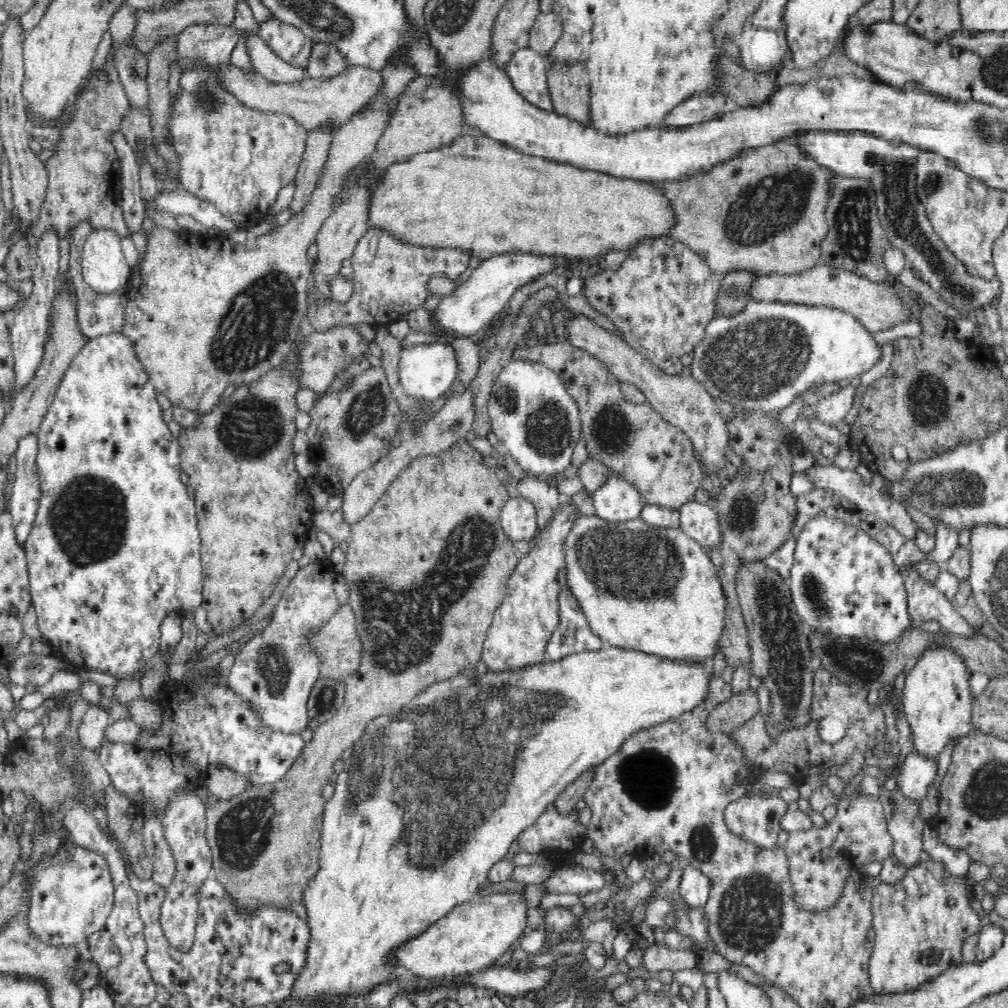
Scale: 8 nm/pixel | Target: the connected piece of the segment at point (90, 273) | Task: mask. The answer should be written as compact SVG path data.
M92 230L89 233L81 266L85 284L102 295L122 292L134 280L120 238L111 230Z

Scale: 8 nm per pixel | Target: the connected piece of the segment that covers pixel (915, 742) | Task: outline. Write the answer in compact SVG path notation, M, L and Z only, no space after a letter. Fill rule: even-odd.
M932 648L924 652L912 670L906 675L902 690L902 710L910 724L910 744L916 756L924 761L938 762L953 738L964 737L970 729L971 706L967 690L967 674L970 670L947 648Z

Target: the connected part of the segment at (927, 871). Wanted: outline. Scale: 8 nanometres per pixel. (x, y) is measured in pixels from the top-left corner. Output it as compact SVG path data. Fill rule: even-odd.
M925 862L921 863L920 866L915 866L912 870L908 871L908 874L905 876L900 883L894 885L883 884L879 882L874 882L874 893L872 899L872 910L873 910L873 923L874 923L874 932L876 937L876 944L874 944L874 950L872 956L870 956L869 962L869 983L872 995L906 995L916 992L920 986L924 985L927 982L928 977L937 977L941 975L942 972L949 971L950 968L958 968L962 965L963 956L962 956L962 946L964 944L965 938L971 934L978 933L982 926L980 925L979 912L971 908L969 904L970 897L966 891L966 885L963 884L960 880L954 880L954 882L949 882L949 880L942 880L940 875L940 868L936 866L935 863Z

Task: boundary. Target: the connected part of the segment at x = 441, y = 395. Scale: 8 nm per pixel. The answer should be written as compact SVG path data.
M429 342L402 349L398 363L401 387L410 398L424 402L441 402L452 391L457 373L456 359L450 343Z

